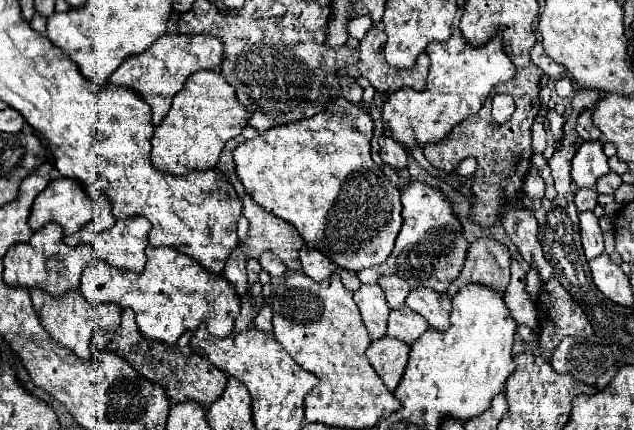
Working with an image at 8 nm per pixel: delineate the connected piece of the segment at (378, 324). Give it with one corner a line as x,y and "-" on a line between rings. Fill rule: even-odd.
379,284
361,286
355,292
355,304
361,310
371,340
379,340
381,336
385,336
389,306
385,302
385,292
381,290
381,286

